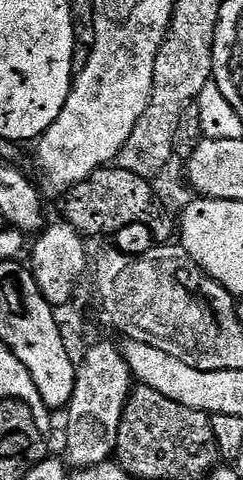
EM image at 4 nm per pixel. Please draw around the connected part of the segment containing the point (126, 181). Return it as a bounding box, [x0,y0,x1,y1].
[60,167,162,239]

